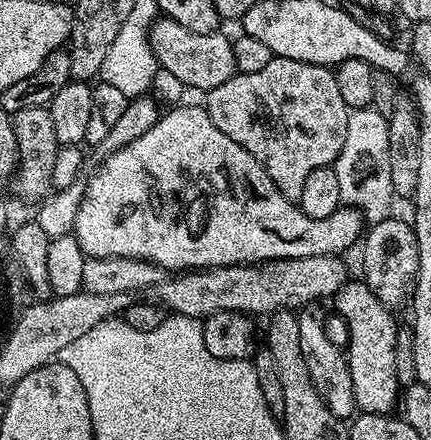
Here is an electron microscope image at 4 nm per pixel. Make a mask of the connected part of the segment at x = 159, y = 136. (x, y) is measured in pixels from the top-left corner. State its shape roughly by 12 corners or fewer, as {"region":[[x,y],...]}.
{"region":[[201,106],[84,185],[86,257],[166,270],[341,256]]}

